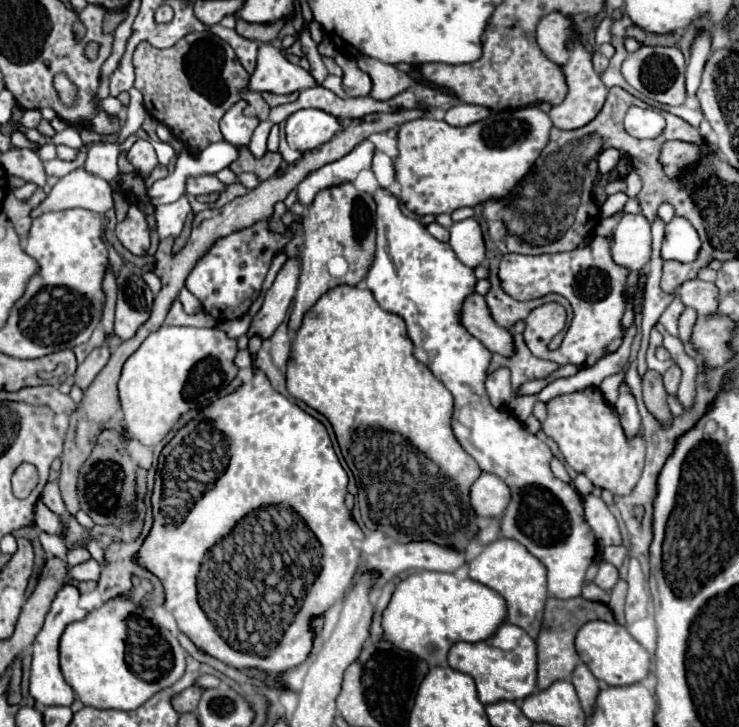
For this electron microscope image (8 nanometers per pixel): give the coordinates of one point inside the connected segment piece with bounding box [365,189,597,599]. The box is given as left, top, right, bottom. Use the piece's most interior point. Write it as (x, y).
(427, 291)

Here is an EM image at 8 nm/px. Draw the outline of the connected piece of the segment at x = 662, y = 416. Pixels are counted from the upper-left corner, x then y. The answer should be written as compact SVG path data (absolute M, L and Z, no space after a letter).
M647 371L643 377L643 401L645 401L647 411L663 427L669 427L669 423L673 423L673 415L667 407L667 393L663 387L663 379L657 371Z

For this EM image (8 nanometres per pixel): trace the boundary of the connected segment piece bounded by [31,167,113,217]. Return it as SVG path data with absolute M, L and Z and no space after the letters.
M83 167L71 171L63 179L57 181L57 185L51 189L47 199L31 213L33 217L39 217L47 211L61 211L61 209L89 209L95 213L105 213L113 209L113 197L111 197L111 185L87 173Z

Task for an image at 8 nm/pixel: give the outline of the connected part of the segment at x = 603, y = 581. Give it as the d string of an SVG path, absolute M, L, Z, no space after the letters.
M603 563L599 567L599 573L595 577L595 585L599 585L605 591L611 591L615 587L615 583L619 581L619 573L611 563Z

